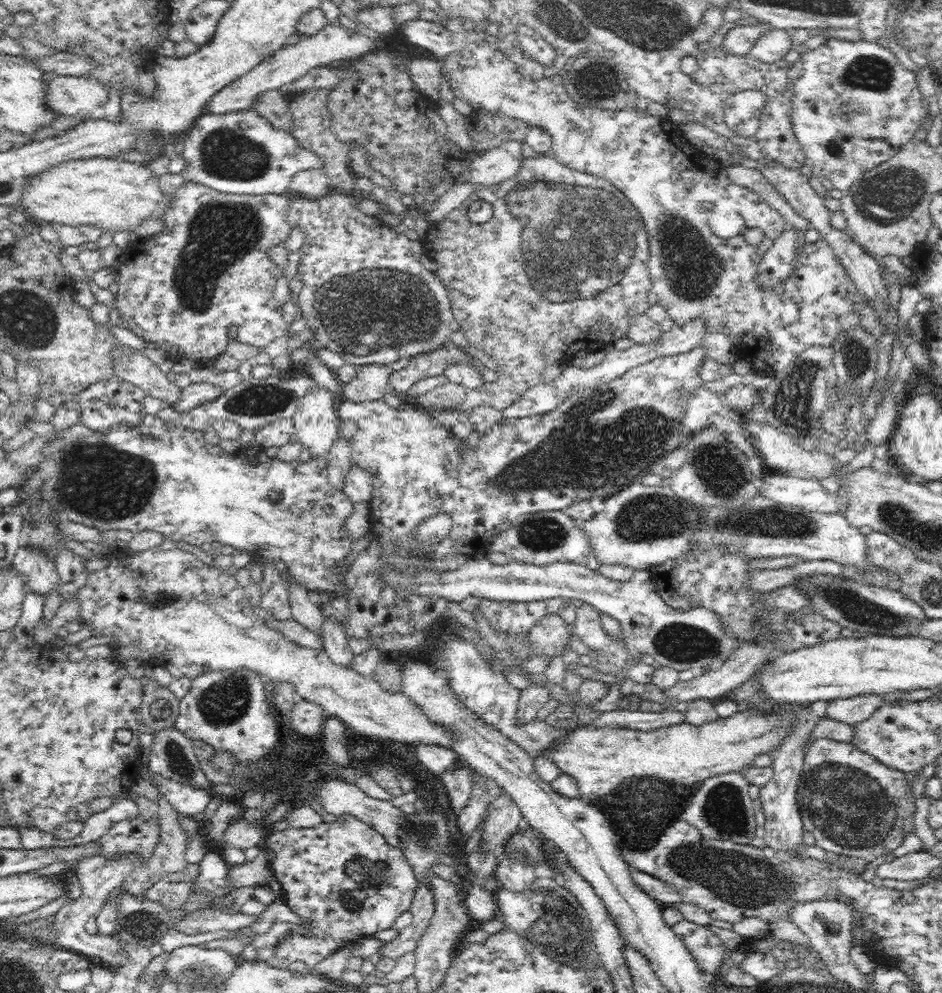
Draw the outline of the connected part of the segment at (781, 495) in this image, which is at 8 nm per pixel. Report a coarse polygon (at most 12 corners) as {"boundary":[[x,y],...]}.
{"boundary":[[799,475],[761,476],[760,495],[832,512],[835,494]]}

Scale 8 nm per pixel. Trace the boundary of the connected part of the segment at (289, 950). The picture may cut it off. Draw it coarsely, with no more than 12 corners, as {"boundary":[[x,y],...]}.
{"boundary":[[343,815],[265,838],[308,969],[409,910],[403,850]]}

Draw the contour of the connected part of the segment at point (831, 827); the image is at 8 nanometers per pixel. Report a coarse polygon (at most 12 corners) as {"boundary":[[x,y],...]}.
{"boundary":[[851,742],[805,750],[815,846],[872,862],[914,833],[902,771]]}

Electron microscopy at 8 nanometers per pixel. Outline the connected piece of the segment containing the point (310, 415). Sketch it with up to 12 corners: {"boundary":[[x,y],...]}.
{"boundary":[[314,383],[293,415],[295,435],[326,457],[341,425],[326,387]]}

